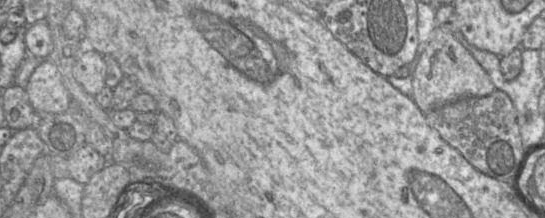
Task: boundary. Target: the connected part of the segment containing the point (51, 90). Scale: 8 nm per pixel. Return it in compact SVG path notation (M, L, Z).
M49 58L43 59L34 69L25 91L36 115L66 112L71 103L61 76Z

